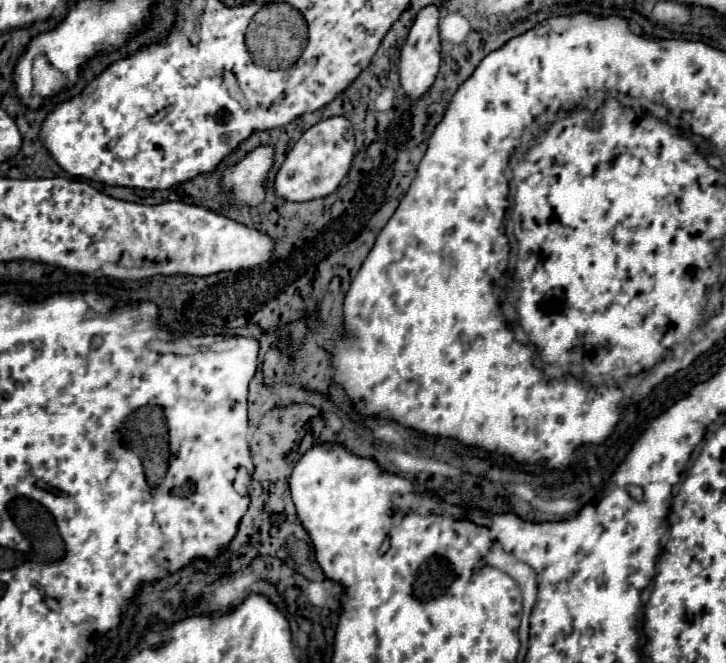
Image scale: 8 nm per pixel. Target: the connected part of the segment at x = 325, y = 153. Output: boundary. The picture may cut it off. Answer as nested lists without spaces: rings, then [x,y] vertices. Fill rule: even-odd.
[[[329,117],[319,121],[309,131],[305,131],[301,139],[295,143],[295,147],[287,153],[287,159],[275,177],[277,195],[289,201],[311,201],[333,193],[349,171],[353,149],[355,149],[355,141],[353,141],[353,127],[349,119]],[[303,157],[309,157],[309,159],[303,159]]]

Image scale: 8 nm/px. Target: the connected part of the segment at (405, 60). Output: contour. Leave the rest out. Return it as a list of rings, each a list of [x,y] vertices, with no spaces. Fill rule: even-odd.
[[[427,5],[423,7],[411,29],[409,35],[405,39],[405,45],[401,49],[401,61],[399,61],[399,75],[401,75],[401,89],[407,97],[421,97],[435,81],[435,75],[439,71],[439,61],[441,61],[441,41],[439,41],[439,29],[437,29],[437,21],[439,21],[439,7],[437,5]]]

